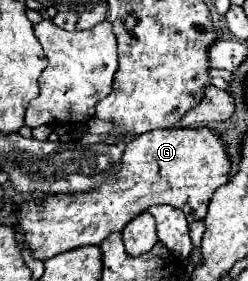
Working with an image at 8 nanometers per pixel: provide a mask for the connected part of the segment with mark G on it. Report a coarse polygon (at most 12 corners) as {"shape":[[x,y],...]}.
{"shape":[[221,132],[125,144],[101,188],[27,200],[17,220],[47,260],[101,244],[153,204],[203,220],[231,180]]}

